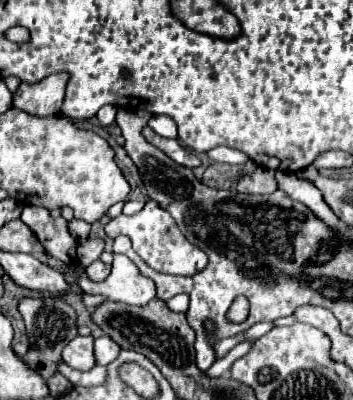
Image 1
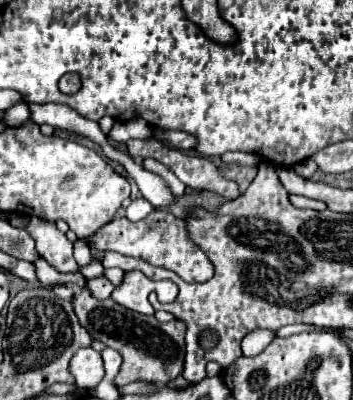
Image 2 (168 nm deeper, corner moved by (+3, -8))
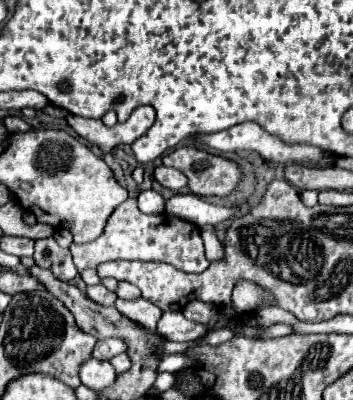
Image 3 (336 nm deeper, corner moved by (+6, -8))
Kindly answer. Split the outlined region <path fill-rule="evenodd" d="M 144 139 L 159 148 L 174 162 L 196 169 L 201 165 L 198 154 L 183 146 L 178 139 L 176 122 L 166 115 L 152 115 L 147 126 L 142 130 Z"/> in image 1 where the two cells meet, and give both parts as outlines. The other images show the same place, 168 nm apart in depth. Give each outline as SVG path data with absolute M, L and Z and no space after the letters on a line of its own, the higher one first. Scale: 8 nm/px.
M152 115L148 119L147 126L154 130L155 135L163 138L178 139L178 129L176 122L166 115Z
M149 126L144 127L142 130L142 136L144 139L159 148L166 156L174 160L174 162L181 164L182 166L187 166L190 169L196 169L201 165L198 154L192 149L183 146L179 139L169 139L163 138L163 136L157 136L152 128Z

